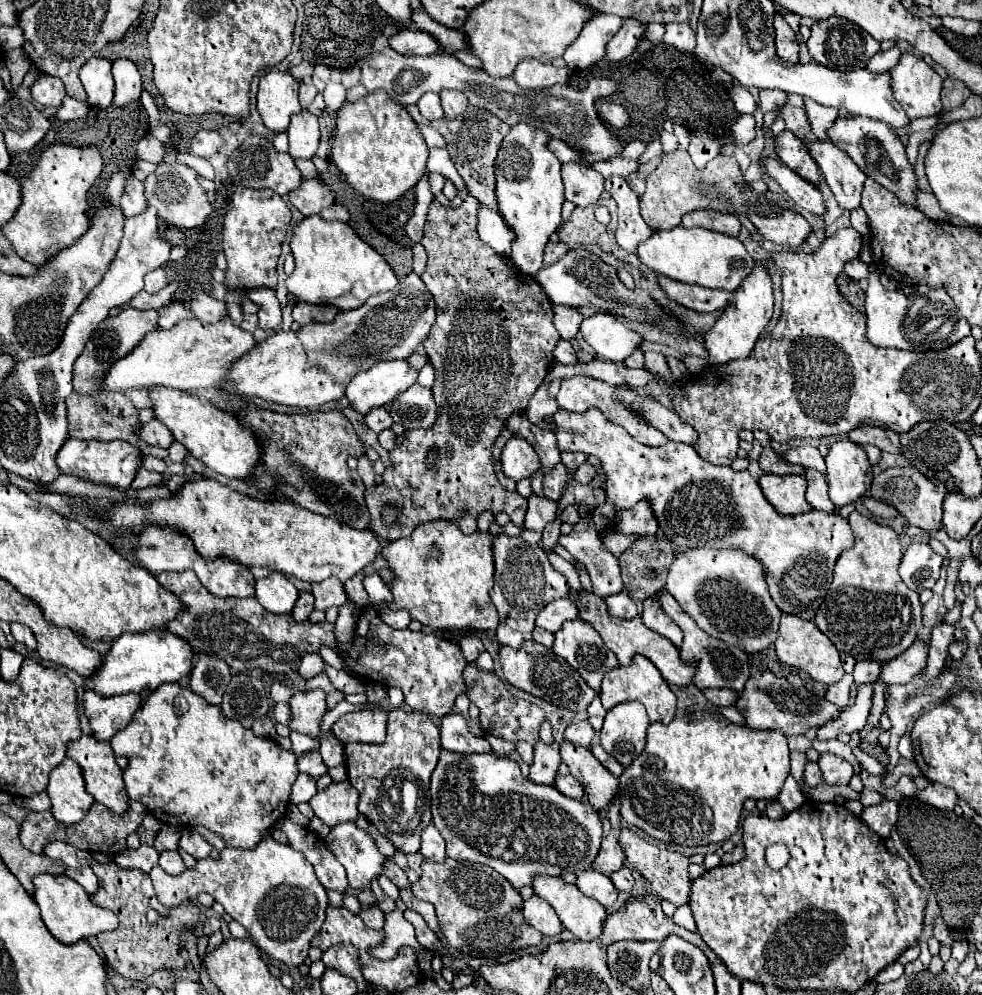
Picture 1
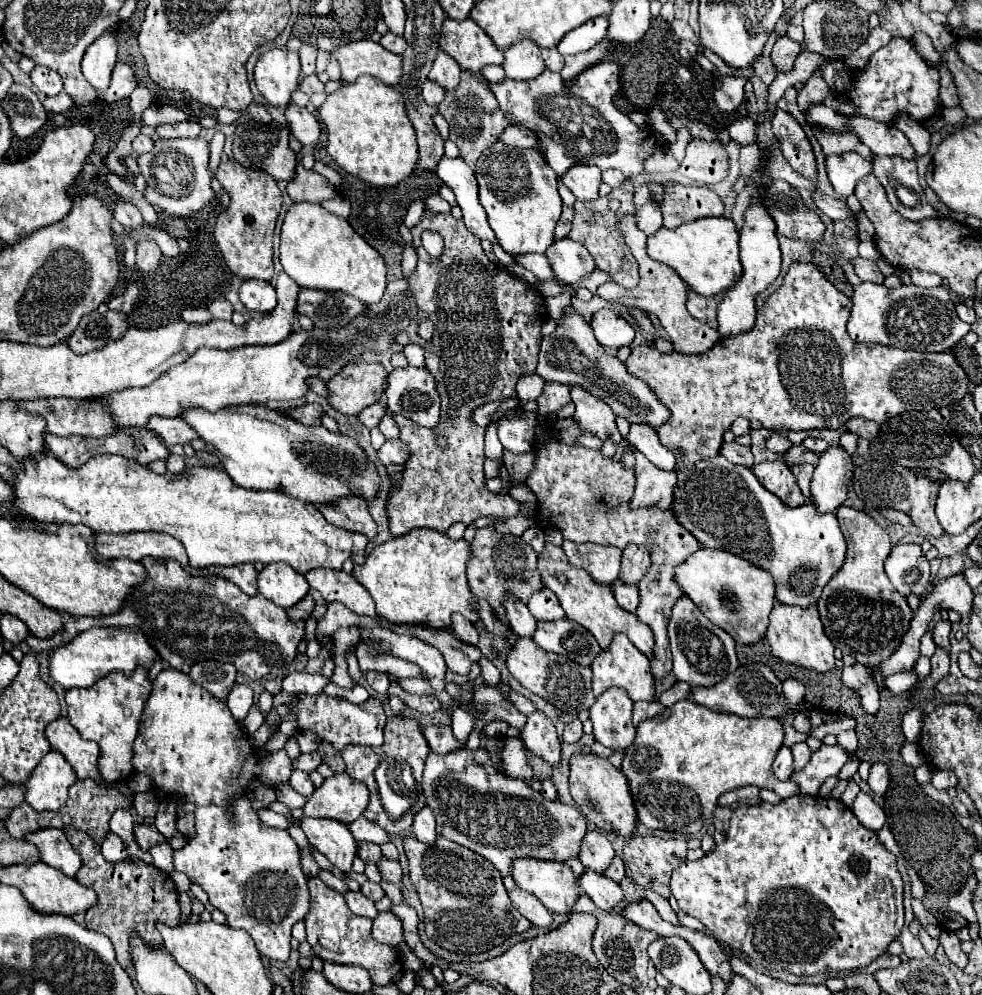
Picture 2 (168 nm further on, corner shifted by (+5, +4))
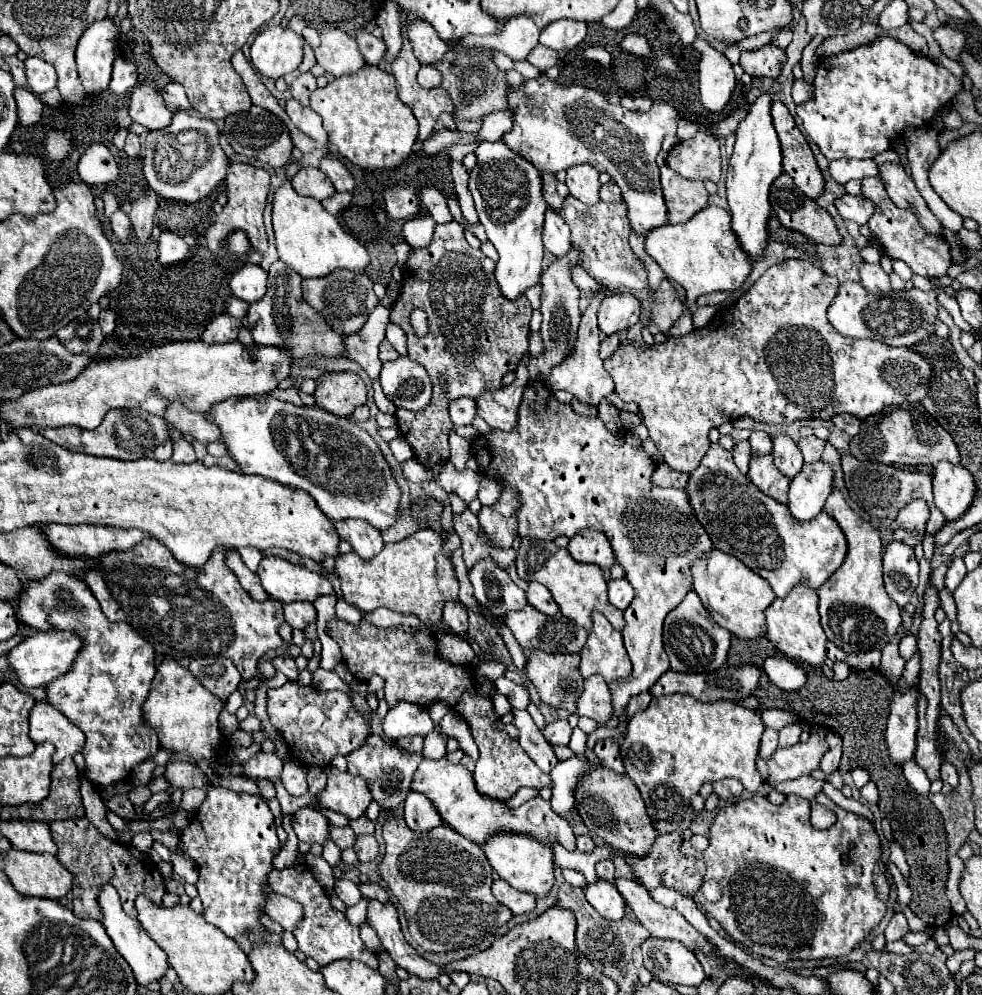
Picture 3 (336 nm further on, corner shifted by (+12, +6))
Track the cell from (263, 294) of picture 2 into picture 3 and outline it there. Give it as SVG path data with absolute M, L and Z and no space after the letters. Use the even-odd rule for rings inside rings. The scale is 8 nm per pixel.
M249 264L243 266L241 270L237 270L229 282L233 296L237 296L239 300L251 304L257 302L265 296L265 288L267 288L267 272L257 266L257 264Z

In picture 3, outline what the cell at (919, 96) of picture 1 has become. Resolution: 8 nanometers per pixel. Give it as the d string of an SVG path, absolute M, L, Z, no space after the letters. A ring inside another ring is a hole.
M879 36L865 46L821 60L813 88L813 100L797 106L805 132L827 160L865 160L887 150L903 128L929 126L933 114L953 102L961 80L927 56L917 56L903 42Z

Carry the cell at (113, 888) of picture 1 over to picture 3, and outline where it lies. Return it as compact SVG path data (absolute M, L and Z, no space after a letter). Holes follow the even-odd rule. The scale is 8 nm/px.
M69 818L69 820L55 820L49 822L51 834L59 846L59 862L73 874L73 914L77 918L91 918L103 922L103 912L97 902L97 894L105 884L111 884L119 896L123 910L129 916L137 916L135 898L139 894L153 900L157 906L163 904L165 882L157 870L157 864L151 860L149 854L135 850L131 844L117 844L103 838L87 818Z

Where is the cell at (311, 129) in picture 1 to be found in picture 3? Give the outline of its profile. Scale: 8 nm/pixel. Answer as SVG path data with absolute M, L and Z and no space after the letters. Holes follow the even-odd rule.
M289 98L285 102L285 110L291 118L291 122L309 138L317 140L317 142L327 142L327 132L323 128L323 120L321 116L311 108L311 106L303 106L299 102L295 102L293 98Z

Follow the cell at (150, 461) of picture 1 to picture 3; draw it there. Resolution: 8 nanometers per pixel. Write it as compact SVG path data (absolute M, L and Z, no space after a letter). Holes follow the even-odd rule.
M179 440L173 444L173 456L171 456L173 462L179 462L179 464L187 464L187 462L195 462L195 452L191 448L191 444L187 440Z

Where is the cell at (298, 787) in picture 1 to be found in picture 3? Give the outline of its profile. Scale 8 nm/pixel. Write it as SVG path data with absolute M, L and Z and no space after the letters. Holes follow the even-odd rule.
M287 762L283 768L283 776L281 776L283 786L287 788L287 792L291 796L303 796L307 792L307 780L305 780L305 772L303 768Z

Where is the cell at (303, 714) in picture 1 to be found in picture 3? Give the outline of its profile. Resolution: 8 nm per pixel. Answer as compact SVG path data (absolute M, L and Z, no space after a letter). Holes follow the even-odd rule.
M291 656L275 658L271 664L275 666L275 670L277 670L277 672L283 672L291 682L297 682L297 678L299 678L299 668L295 666L295 660L293 660Z

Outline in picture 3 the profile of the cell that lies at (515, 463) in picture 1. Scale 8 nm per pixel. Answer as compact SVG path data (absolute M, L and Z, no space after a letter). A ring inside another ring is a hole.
M525 354L517 364L517 380L511 386L503 386L495 392L483 392L477 398L477 414L497 430L515 430L519 420L519 404L523 398L523 384L527 384L527 362L531 354Z

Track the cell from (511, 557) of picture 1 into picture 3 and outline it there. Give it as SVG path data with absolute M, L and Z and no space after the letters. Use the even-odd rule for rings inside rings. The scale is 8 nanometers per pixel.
M469 510L461 516L453 516L453 524L455 524L455 532L461 538L463 560L467 564L467 570L471 570L475 566L475 562L479 562L483 558L491 558L503 570L507 570L509 566L515 564L517 552L513 548L501 550L499 546L495 546L487 538L487 534L481 532L477 516L473 516Z

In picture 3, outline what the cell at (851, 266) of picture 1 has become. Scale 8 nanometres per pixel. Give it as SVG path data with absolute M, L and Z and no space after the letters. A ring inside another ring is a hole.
M863 262L859 266L859 276L861 276L861 284L875 292L875 294L883 294L887 290L891 290L889 286L889 276L883 272L883 268L879 264L867 264Z

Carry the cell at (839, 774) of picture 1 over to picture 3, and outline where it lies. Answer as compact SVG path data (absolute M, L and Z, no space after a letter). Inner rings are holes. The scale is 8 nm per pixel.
M813 728L807 742L799 742L791 748L777 748L773 758L769 760L757 758L757 768L767 784L797 780L799 776L807 776L817 770L827 750L827 740L821 738Z

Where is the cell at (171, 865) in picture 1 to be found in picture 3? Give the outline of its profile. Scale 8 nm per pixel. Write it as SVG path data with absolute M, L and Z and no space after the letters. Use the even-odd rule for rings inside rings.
M135 834L133 840L131 840L131 844L133 844L139 852L149 852L151 846L153 846L153 838L151 838L151 834Z

